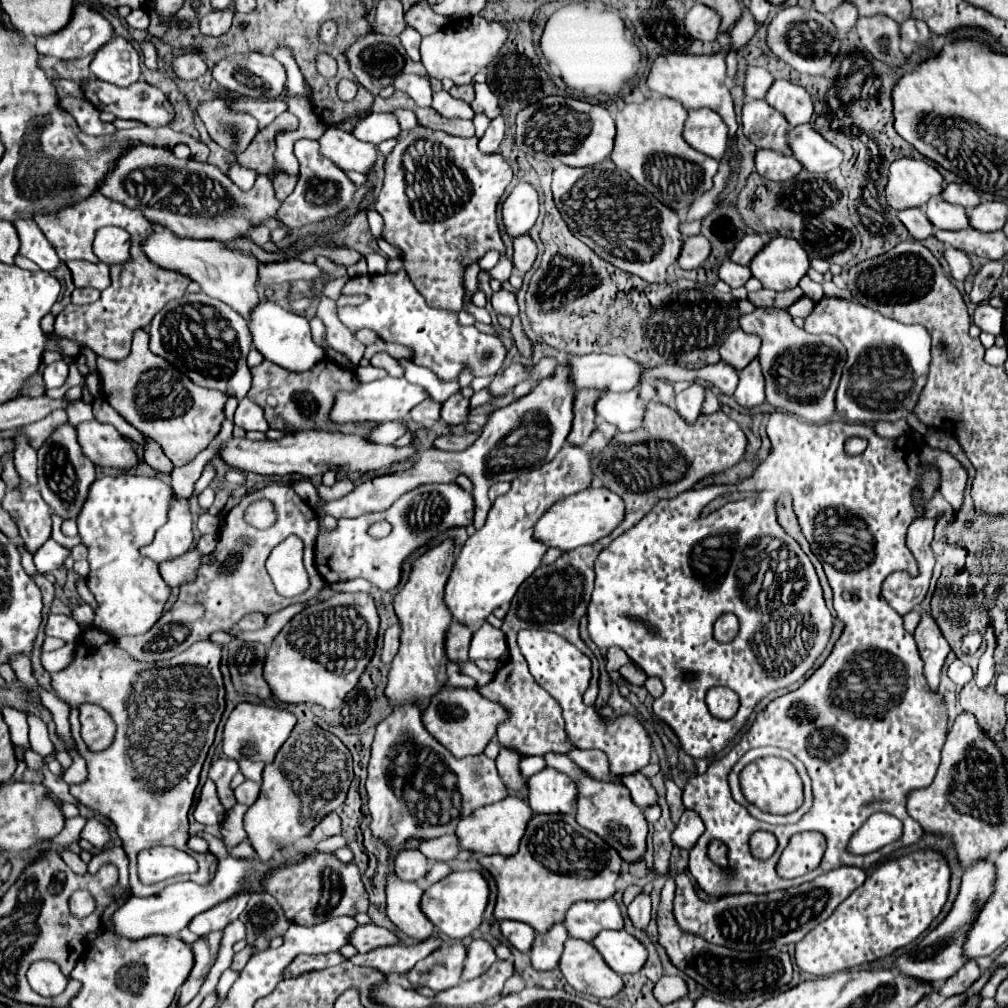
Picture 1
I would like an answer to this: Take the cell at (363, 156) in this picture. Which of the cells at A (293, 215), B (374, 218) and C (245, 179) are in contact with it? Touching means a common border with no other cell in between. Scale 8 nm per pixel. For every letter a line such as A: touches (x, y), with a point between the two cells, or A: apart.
A: touches (328, 157)
B: apart
C: apart

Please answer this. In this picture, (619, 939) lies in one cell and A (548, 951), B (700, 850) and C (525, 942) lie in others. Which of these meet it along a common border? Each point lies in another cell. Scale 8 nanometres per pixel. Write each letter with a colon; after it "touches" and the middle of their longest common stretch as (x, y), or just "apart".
A: apart
B: apart
C: apart

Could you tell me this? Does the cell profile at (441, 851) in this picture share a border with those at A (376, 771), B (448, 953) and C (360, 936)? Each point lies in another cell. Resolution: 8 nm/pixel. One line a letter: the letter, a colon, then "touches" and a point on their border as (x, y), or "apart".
A: touches (439, 836)
B: apart
C: apart

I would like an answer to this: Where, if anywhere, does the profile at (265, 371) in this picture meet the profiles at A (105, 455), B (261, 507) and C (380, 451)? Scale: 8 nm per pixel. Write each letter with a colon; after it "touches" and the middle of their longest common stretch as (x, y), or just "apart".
A: apart
B: apart
C: touches (329, 431)

